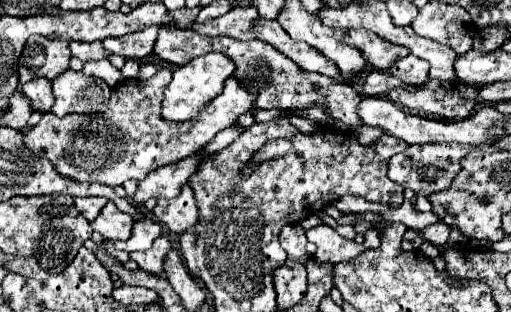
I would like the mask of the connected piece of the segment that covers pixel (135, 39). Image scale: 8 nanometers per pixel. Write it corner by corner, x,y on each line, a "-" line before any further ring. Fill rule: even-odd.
150,27
150,31
124,35
122,39
104,39
102,45
106,47
106,51
122,55
126,59
144,59
152,53
156,35
158,35
158,27

